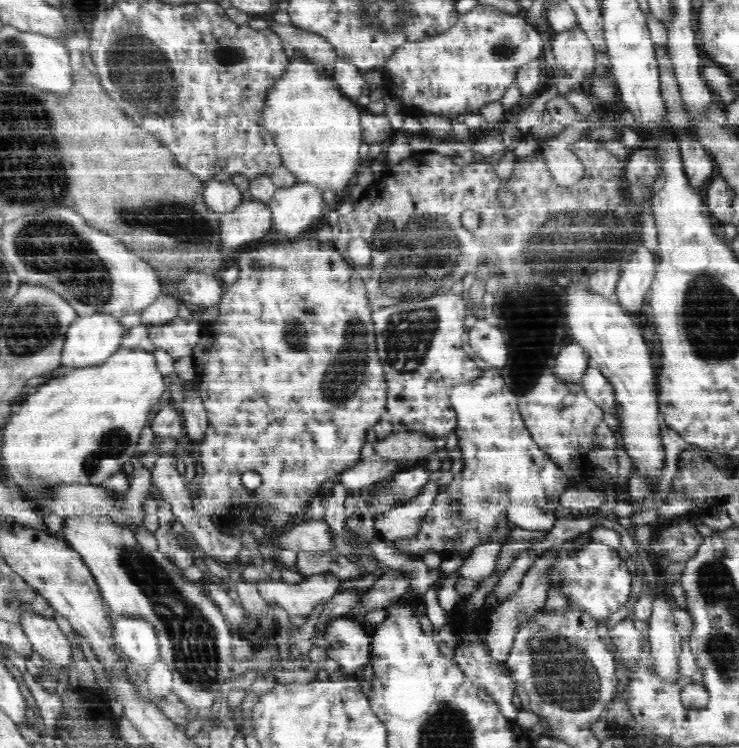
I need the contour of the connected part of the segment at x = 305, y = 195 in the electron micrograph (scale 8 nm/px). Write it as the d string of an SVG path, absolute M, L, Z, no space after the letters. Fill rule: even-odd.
M298 180L291 187L277 188L268 202L272 211L271 236L294 238L308 230L327 208L322 193L322 189Z

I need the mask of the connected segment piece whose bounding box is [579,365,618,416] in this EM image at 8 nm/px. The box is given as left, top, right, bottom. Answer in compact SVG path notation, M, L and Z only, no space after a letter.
M589 365L579 382L588 398L591 398L604 412L618 416L614 386L595 366Z

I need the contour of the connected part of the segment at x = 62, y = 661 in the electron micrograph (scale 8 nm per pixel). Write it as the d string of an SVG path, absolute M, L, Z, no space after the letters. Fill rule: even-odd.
M24 612L19 622L33 650L43 659L62 667L69 666L72 662L71 642L62 633L54 618Z

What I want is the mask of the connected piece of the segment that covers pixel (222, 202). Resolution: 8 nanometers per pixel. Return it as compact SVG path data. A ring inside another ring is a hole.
M217 177L203 184L204 204L224 215L242 204L242 192L226 177Z

